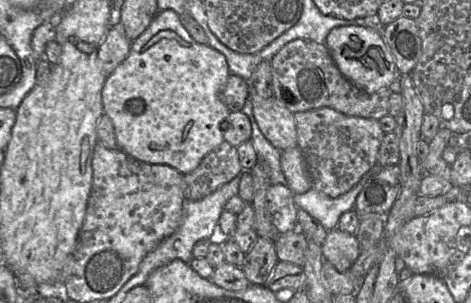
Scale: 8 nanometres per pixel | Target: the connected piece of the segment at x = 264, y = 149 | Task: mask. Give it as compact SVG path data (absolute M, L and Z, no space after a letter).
M250 95L241 110L249 119L252 129L251 142L260 160L264 160L270 167L270 182L272 185L286 185L286 178L281 168L281 151L275 148L262 134L253 115L253 104Z

